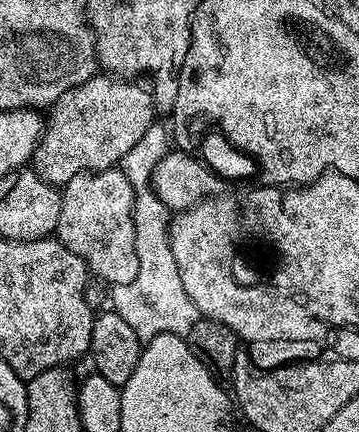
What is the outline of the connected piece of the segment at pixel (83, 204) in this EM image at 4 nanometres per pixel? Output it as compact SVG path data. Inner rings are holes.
M118 168L111 170L98 170L87 174L74 176L74 180L67 182L63 190L64 211L60 214L60 223L56 225L55 237L64 246L70 248L70 252L81 254L84 261L89 263L93 271L100 270L102 277L108 284L130 284L134 276L138 276L138 252L134 248L132 239L132 205L134 204L134 192L130 180ZM108 210L108 230L104 230L104 213Z

